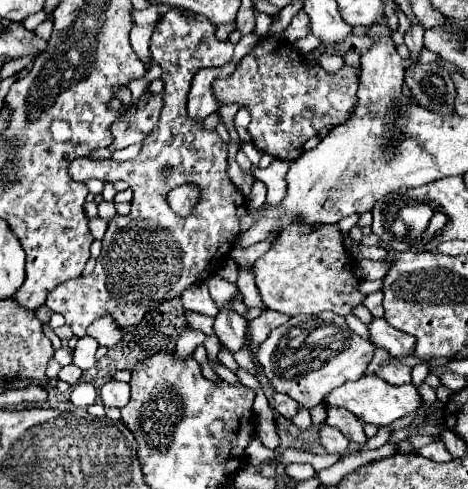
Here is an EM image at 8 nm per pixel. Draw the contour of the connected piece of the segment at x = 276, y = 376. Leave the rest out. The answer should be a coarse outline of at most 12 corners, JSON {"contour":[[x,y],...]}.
{"contour":[[295,315],[255,353],[313,409],[365,375],[373,343],[345,317]]}

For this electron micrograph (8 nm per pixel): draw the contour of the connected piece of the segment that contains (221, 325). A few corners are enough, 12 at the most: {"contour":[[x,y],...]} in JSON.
{"contour":[[219,311],[213,325],[221,345],[237,353],[247,321]]}

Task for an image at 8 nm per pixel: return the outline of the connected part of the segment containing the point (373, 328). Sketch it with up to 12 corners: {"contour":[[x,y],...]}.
{"contour":[[373,319],[373,343],[393,357],[415,355],[415,337]]}

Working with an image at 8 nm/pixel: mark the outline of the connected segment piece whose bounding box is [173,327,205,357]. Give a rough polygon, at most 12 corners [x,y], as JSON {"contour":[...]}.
{"contour":[[187,327],[173,353],[187,357],[203,343],[199,329]]}

